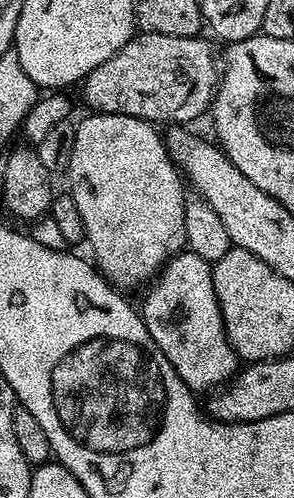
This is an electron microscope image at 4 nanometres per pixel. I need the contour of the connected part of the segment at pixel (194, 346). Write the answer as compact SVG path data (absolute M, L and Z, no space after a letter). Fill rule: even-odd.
M183 250L163 266L162 271L154 277L152 283L145 289L146 297L140 303L140 315L144 326L148 326L148 334L152 334L152 342L160 346L160 354L172 362L172 370L189 386L191 392L209 393L219 386L234 379L240 368L238 355L228 342L224 322L220 314L220 306L216 298L216 290L212 286L213 267L200 254Z

